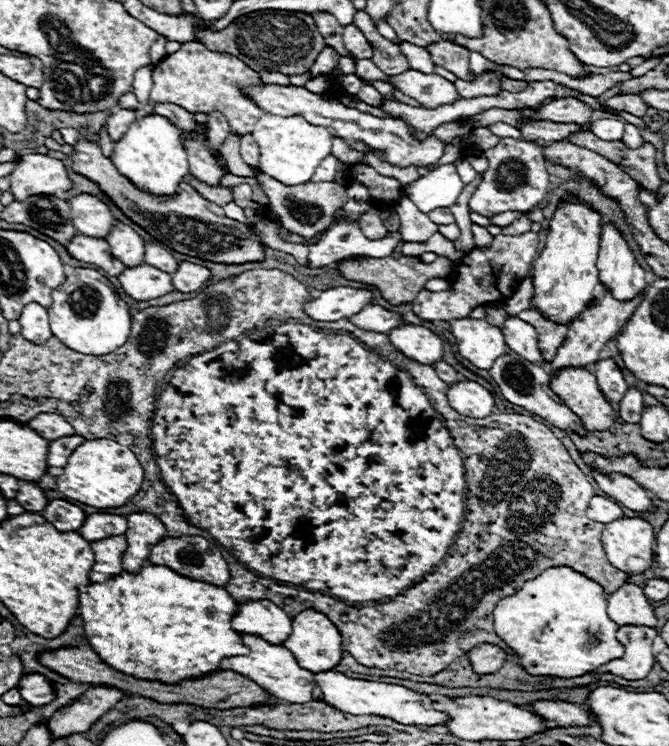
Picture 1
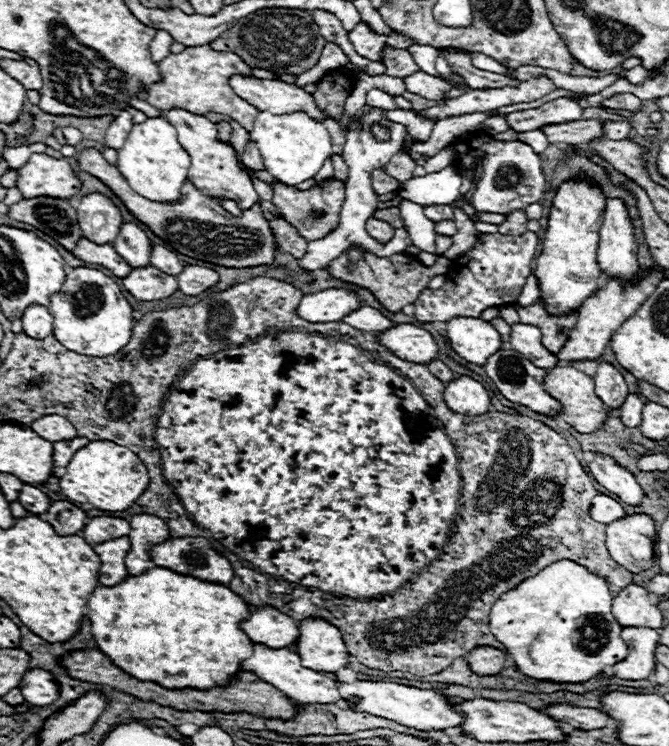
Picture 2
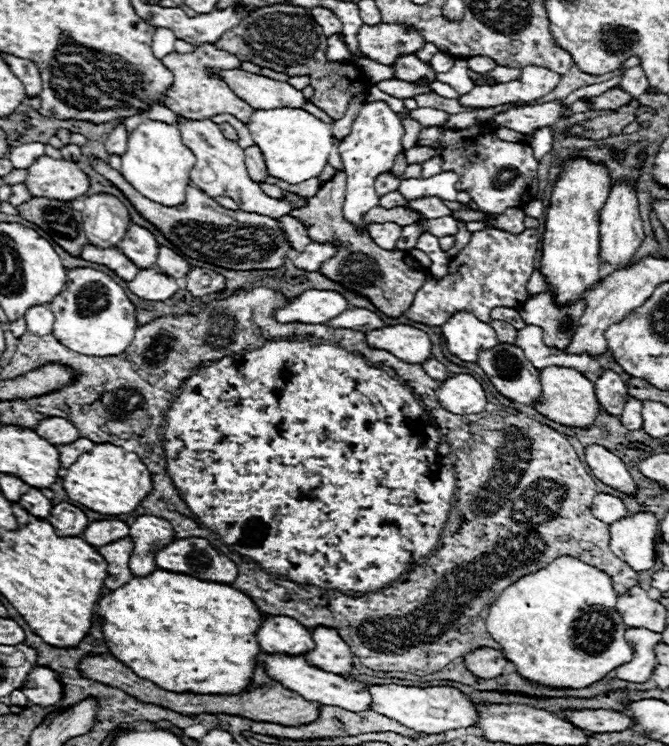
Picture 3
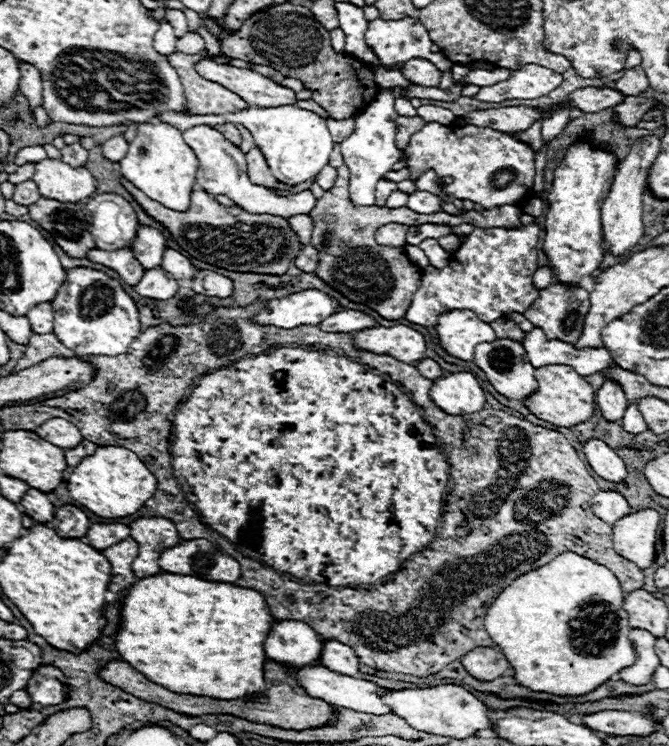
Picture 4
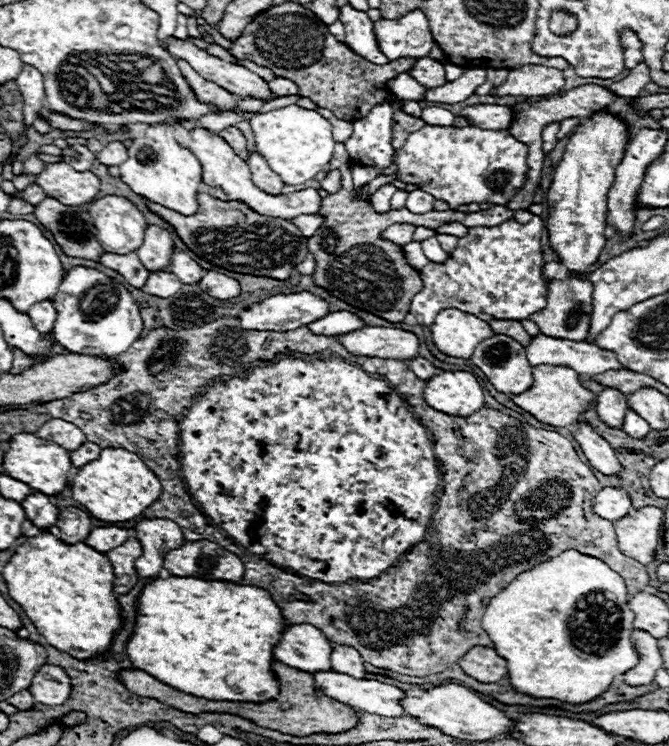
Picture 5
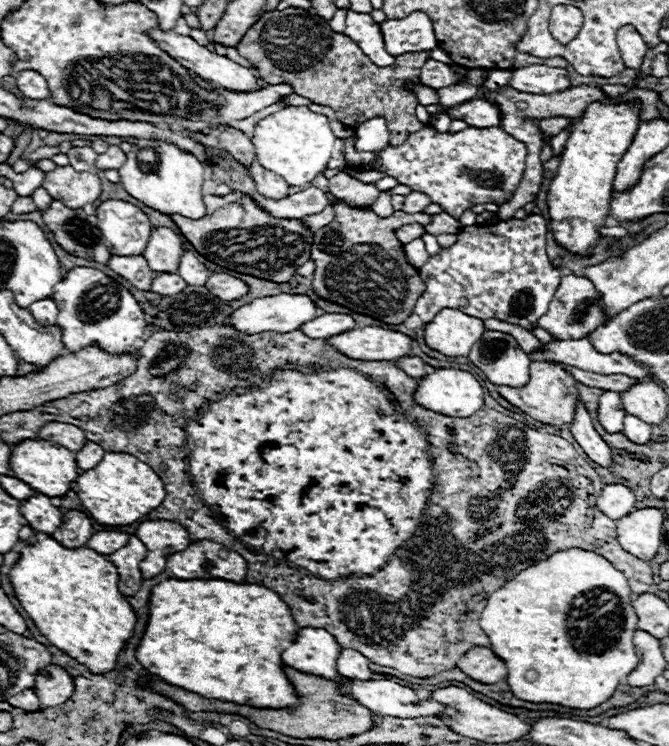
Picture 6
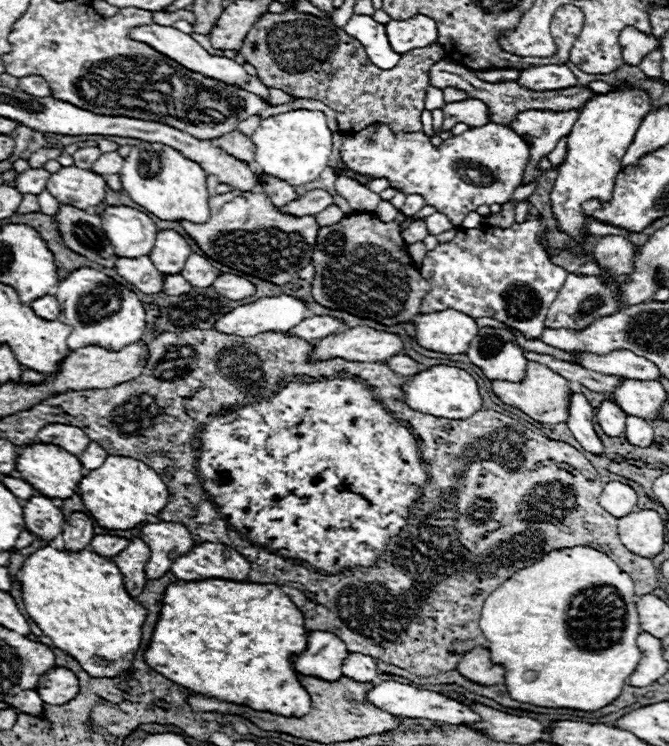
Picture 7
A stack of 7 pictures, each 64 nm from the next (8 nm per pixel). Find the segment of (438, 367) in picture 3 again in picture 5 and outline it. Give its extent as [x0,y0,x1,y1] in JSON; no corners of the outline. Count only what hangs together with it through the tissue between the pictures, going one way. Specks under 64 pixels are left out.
[406,358,440,380]

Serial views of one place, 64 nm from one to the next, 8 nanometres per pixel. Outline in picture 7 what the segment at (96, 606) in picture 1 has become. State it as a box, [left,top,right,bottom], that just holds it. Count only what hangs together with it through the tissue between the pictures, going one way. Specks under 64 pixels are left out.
[144,580,310,716]

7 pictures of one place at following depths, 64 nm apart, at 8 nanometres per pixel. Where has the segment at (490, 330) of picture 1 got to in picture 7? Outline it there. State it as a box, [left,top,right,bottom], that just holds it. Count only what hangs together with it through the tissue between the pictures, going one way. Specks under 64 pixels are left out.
[416,308,476,354]

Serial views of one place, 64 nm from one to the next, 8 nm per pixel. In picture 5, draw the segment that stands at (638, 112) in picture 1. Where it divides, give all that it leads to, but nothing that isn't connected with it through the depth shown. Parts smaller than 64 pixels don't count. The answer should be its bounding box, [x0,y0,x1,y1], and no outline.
[506,84,618,210]

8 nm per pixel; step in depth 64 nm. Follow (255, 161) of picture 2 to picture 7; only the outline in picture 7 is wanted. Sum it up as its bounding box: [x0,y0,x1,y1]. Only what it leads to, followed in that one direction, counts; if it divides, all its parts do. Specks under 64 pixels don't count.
[258,172,298,206]

